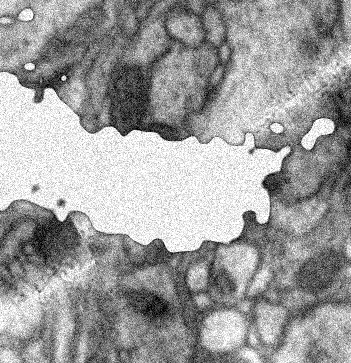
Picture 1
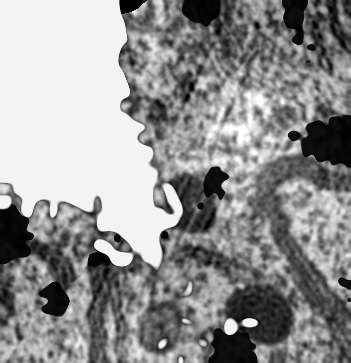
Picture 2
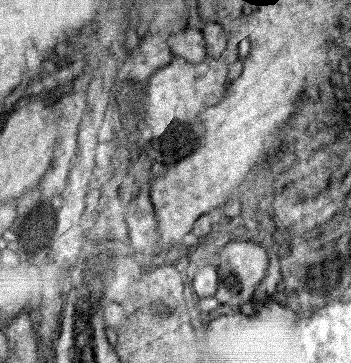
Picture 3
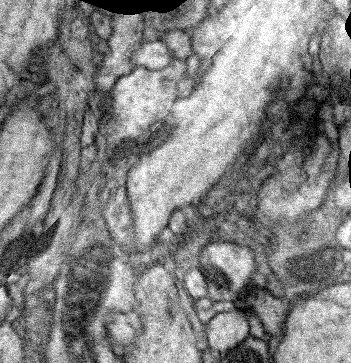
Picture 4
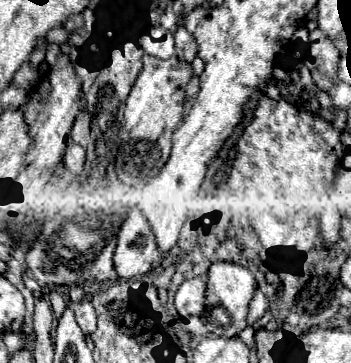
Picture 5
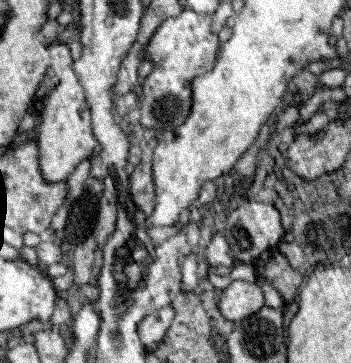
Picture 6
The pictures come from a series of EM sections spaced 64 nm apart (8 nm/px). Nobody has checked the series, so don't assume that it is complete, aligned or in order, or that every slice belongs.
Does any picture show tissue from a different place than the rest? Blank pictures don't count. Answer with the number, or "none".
2

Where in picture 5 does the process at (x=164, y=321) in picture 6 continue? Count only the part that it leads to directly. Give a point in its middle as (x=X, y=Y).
(x=86, y=319)

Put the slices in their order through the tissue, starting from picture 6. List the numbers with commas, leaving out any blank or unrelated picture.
6, 4, 3, 1, 5

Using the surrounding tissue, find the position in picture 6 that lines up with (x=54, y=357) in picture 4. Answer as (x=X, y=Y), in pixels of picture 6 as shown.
(x=98, y=361)

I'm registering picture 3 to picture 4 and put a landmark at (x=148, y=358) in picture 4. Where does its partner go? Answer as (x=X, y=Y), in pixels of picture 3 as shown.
(x=139, y=349)

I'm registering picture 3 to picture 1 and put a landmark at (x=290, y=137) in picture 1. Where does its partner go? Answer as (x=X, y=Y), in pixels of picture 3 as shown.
(x=298, y=142)

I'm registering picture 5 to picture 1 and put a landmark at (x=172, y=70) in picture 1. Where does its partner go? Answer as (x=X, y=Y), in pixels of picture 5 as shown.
(x=148, y=86)

